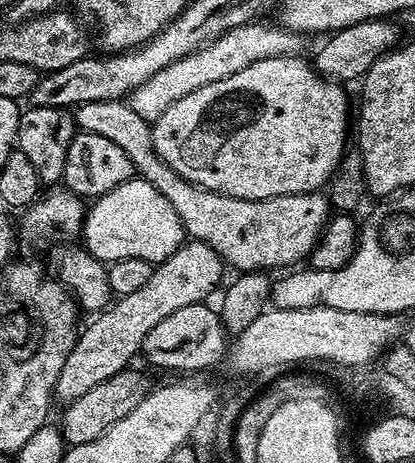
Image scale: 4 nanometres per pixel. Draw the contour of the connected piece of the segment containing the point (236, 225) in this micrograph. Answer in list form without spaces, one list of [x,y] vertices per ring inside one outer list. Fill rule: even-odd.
[[[126,99],[85,102],[74,109],[75,127],[89,134],[101,134],[129,154],[138,179],[149,182],[169,198],[169,206],[177,210],[184,233],[192,240],[208,244],[223,260],[240,273],[272,270],[282,264],[295,266],[306,261],[315,249],[329,219],[329,200],[322,191],[289,194],[264,200],[242,200],[221,196],[208,188],[190,184],[181,174],[170,168],[153,146],[152,125],[131,108]]]

